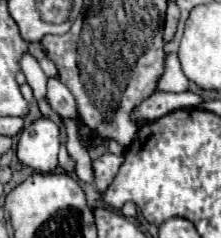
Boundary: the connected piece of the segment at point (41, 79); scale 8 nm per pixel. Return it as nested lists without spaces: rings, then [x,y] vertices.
[[[25,53],[23,61],[21,61],[21,71],[25,73],[27,83],[33,87],[35,99],[41,101],[45,97],[45,89],[47,89],[47,75],[41,71],[39,63],[29,53]]]

